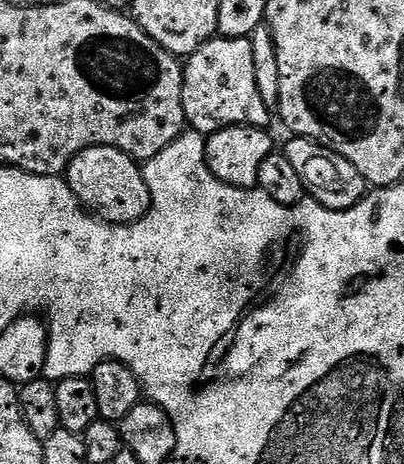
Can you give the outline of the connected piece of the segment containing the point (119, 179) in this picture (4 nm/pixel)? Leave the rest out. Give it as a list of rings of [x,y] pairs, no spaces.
[[[90,147],[72,159],[65,172],[67,184],[86,210],[109,223],[133,223],[151,208],[143,168],[130,155],[112,147]]]

